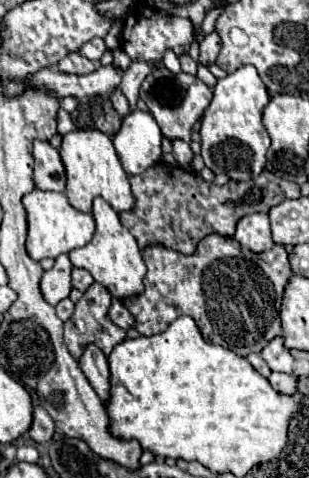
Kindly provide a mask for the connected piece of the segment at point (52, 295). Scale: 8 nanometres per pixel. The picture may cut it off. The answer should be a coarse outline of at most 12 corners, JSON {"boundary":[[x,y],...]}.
{"boundary":[[66,254],[44,272],[40,292],[56,306],[72,290],[72,264]]}

